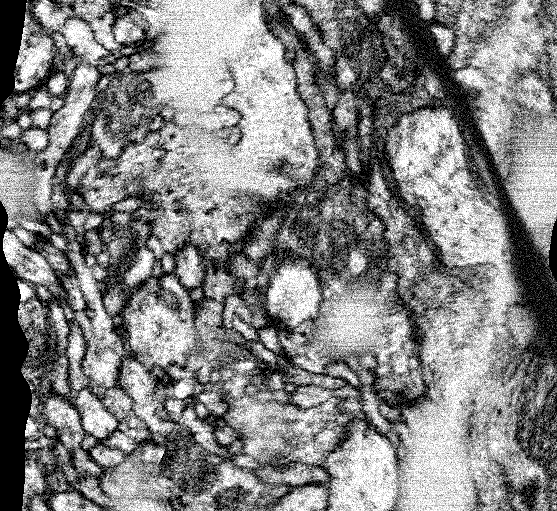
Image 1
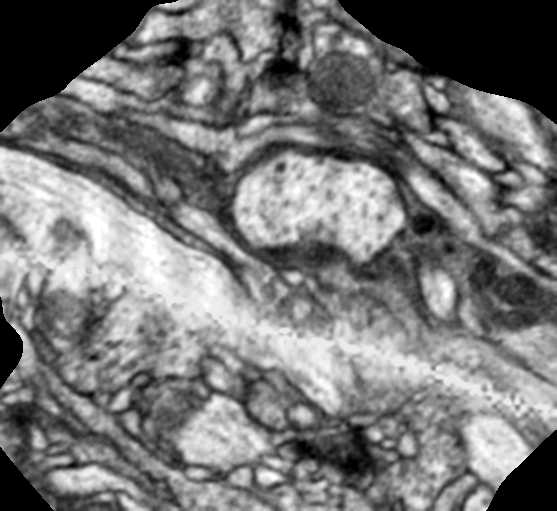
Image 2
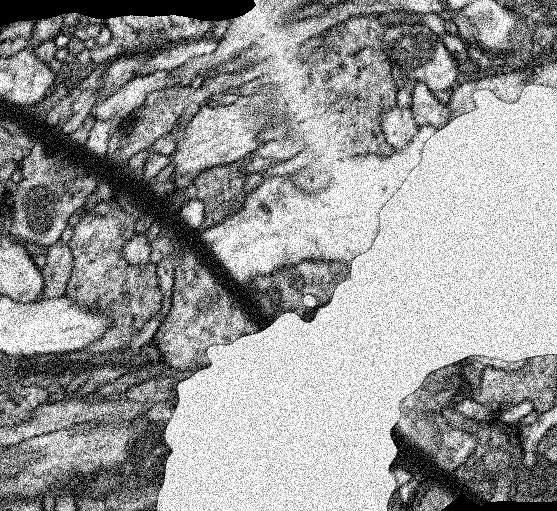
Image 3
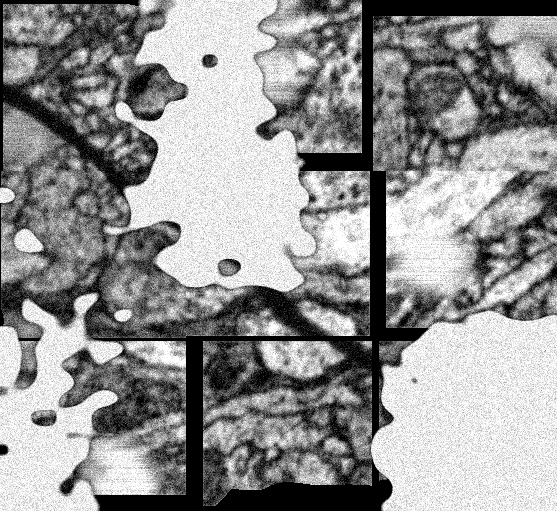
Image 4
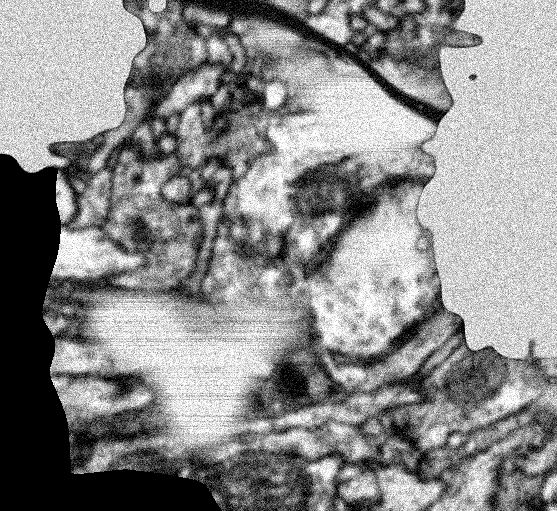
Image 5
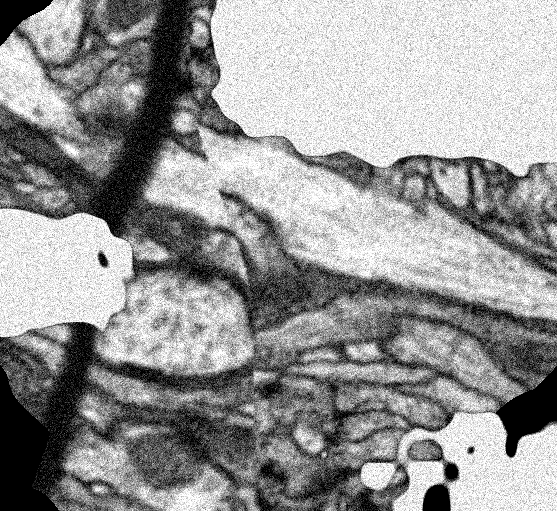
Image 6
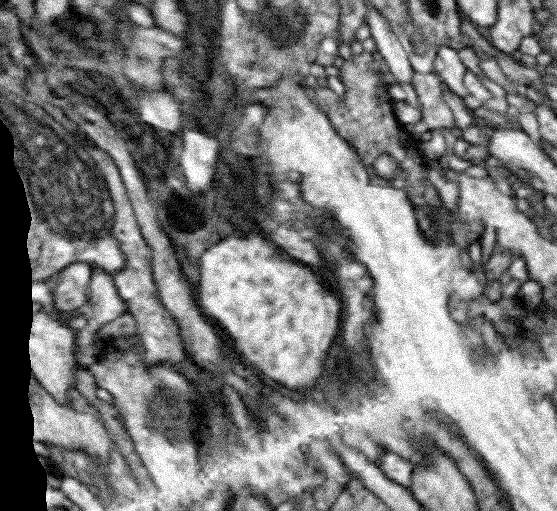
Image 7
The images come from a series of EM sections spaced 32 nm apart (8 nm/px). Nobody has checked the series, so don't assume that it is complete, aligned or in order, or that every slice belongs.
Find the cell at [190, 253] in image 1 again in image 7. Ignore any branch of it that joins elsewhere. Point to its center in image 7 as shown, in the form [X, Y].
[498, 265]

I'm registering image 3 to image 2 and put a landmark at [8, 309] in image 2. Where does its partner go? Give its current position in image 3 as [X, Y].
[450, 10]

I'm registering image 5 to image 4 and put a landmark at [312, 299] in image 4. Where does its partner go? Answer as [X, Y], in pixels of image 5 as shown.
[414, 180]

